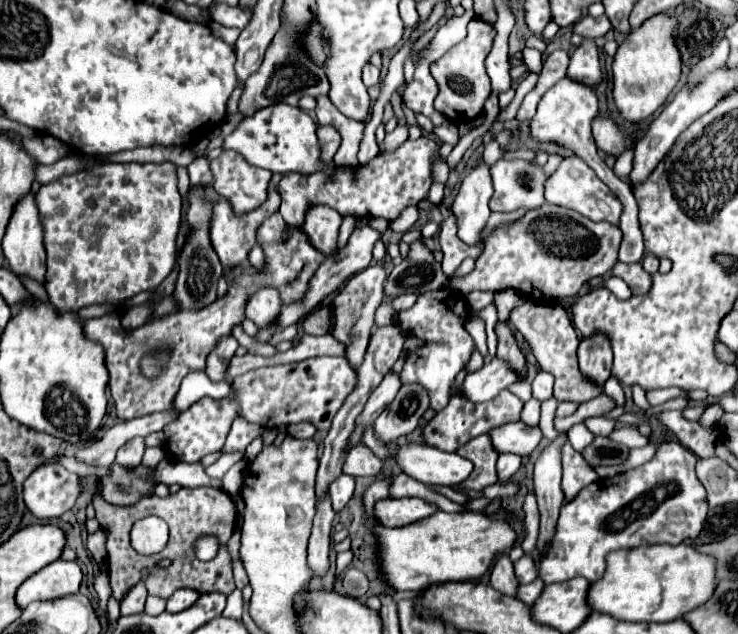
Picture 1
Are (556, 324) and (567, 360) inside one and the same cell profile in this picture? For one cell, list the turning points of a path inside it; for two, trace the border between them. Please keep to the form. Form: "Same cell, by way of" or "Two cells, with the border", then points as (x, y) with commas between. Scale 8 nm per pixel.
Same cell, by way of (551, 347)

